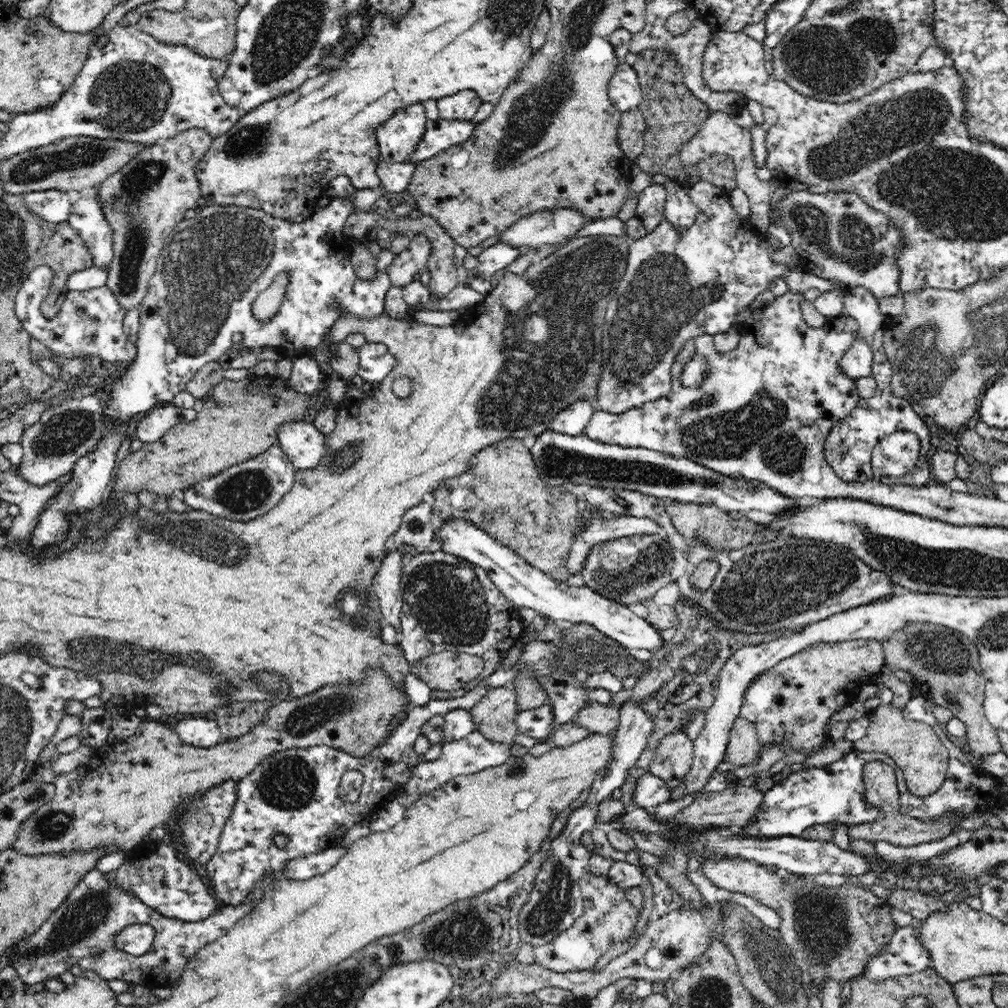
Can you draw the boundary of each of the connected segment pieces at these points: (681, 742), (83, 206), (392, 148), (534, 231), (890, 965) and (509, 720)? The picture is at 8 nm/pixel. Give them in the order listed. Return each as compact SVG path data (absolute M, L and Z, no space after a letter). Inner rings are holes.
M684 730L666 734L655 750L649 773L664 781L684 779L693 758L693 742Z
M95 191L86 192L71 204L68 223L86 243L92 266L108 271L113 260L113 236Z
M422 103L396 110L384 124L376 128L376 140L384 162L406 162L426 128L427 116Z
M575 210L536 211L524 216L498 235L498 242L516 248L538 248L542 244L566 243L590 220L583 220Z
M908 925L899 927L894 932L890 946L870 960L863 975L872 982L884 982L894 976L908 976L920 972L930 964L930 955L919 941L917 925Z
M508 684L489 690L469 708L474 726L486 739L510 746L519 736L514 688Z

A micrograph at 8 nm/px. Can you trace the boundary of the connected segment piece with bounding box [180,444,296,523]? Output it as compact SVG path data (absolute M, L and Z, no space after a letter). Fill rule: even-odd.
M278 444L247 461L230 465L216 476L188 487L180 497L195 511L208 512L223 519L246 523L274 508L294 484L295 466Z

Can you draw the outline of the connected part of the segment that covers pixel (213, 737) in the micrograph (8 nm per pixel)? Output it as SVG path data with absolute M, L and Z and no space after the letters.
M206 717L179 719L174 730L186 744L196 748L209 748L223 742L216 720Z

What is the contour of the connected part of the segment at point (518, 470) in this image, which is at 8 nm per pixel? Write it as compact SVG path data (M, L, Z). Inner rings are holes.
M508 438L479 449L468 461L468 470L450 480L454 490L434 490L434 516L464 519L484 530L521 556L528 564L553 580L565 582L571 577L566 568L568 552L582 524L578 519L576 496L560 491L542 480L533 461L533 453L520 439Z

